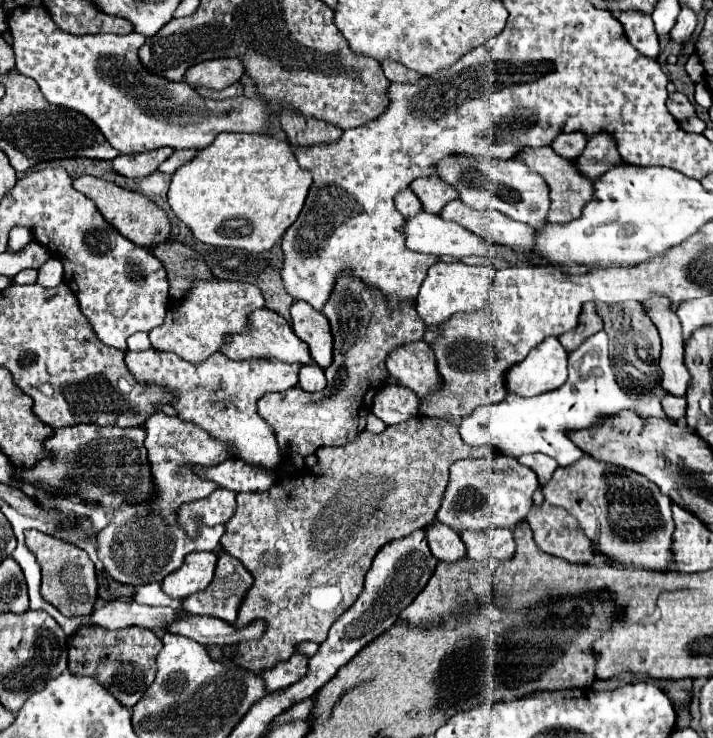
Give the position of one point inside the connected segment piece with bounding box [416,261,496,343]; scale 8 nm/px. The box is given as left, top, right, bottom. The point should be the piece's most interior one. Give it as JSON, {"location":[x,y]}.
{"location":[448,288]}

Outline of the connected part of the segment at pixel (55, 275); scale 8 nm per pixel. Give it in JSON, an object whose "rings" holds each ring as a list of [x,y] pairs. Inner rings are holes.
{"rings":[[[50,257],[40,269],[38,269],[38,283],[42,283],[44,287],[56,287],[62,283],[64,277],[64,267],[58,259]]]}

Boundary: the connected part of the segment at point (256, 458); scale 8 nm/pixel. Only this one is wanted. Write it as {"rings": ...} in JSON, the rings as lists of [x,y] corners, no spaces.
{"rings":[[[148,349],[148,351],[126,351],[126,365],[130,369],[130,373],[134,375],[134,379],[142,385],[160,385],[164,389],[170,389],[170,393],[174,393],[174,399],[170,401],[170,405],[176,409],[178,417],[182,421],[190,421],[194,425],[198,425],[200,429],[208,431],[214,439],[226,443],[230,457],[242,459],[250,465],[262,465],[264,469],[274,469],[280,461],[278,455],[278,445],[276,445],[276,437],[272,433],[272,429],[266,425],[266,421],[262,421],[262,417],[256,411],[256,401],[270,391],[286,391],[290,387],[294,387],[298,383],[298,369],[300,365],[288,365],[288,363],[280,363],[280,361],[232,361],[228,359],[224,353],[214,353],[214,357],[210,357],[210,361],[204,361],[202,365],[190,365],[188,361],[180,359],[174,353],[168,351],[158,351],[158,349]]]}

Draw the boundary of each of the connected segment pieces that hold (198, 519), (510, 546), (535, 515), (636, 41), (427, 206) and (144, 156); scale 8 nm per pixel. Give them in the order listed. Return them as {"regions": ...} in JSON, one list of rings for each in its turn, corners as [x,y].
{"regions":[[[[218,487],[208,497],[184,503],[178,509],[178,523],[188,537],[196,537],[200,527],[226,525],[236,511],[236,493]]],[[[486,529],[482,533],[462,533],[462,541],[468,547],[468,557],[474,561],[494,559],[506,561],[514,557],[516,541],[510,529]]],[[[552,505],[536,507],[526,517],[534,531],[536,545],[554,557],[566,559],[570,563],[590,563],[594,559],[594,549],[574,517],[564,509],[554,509]]],[[[622,13],[622,17],[618,19],[624,25],[626,37],[632,43],[632,47],[638,49],[640,55],[656,59],[660,53],[660,45],[658,45],[658,35],[654,33],[652,17],[638,17],[636,13]]],[[[420,177],[410,183],[410,189],[420,199],[426,213],[440,213],[446,201],[458,197],[458,193],[438,177]]],[[[160,147],[160,149],[154,149],[154,151],[146,151],[146,153],[136,153],[136,155],[118,155],[114,159],[114,171],[122,173],[124,177],[132,177],[132,179],[148,177],[172,153],[174,153],[174,149]]]]}

